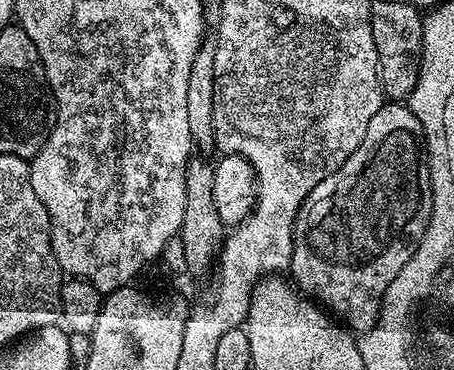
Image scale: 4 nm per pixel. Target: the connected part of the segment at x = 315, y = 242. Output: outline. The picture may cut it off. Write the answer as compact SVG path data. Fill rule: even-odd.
M385 102L378 110L378 114L374 114L374 118L370 118L370 126L366 126L366 138L362 138L358 150L354 150L354 154L350 154L350 158L346 158L346 162L342 162L340 169L334 174L330 174L330 178L318 182L318 186L314 186L314 190L308 195L308 199L304 201L300 212L297 214L294 230L292 231L290 273L292 272L293 277L291 276L291 279L301 292L326 306L327 311L333 317L343 321L353 333L363 334L369 332L378 322L380 303L384 301L384 295L390 286L390 282L394 282L398 270L402 270L402 266L406 266L406 262L410 262L418 242L422 242L422 234L426 234L426 226L431 217L432 183L430 182L428 154L424 142L424 127L422 122L418 122L418 118L403 103Z

